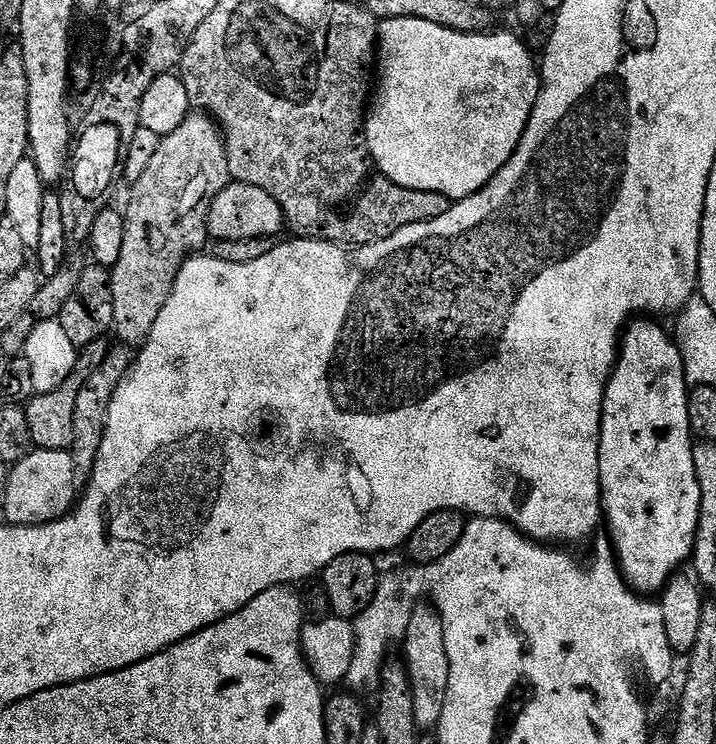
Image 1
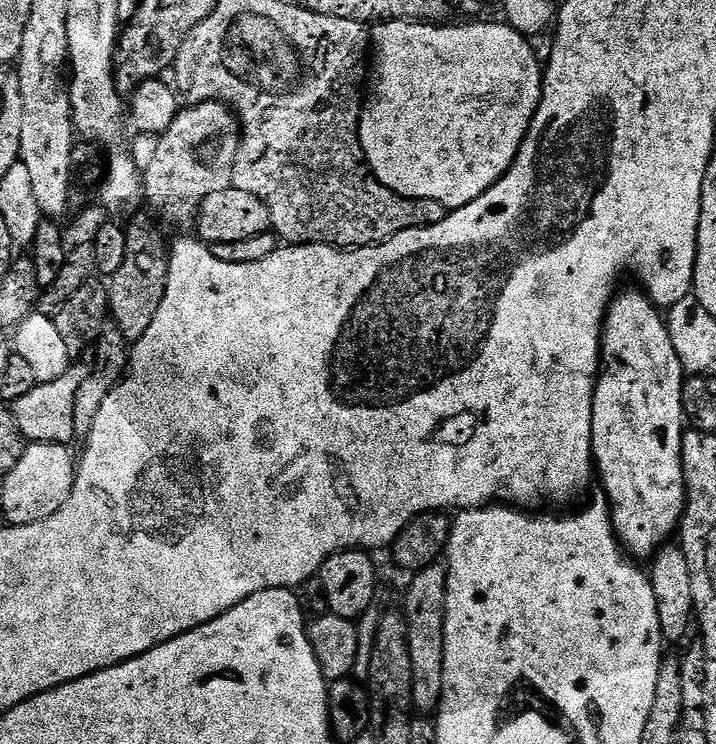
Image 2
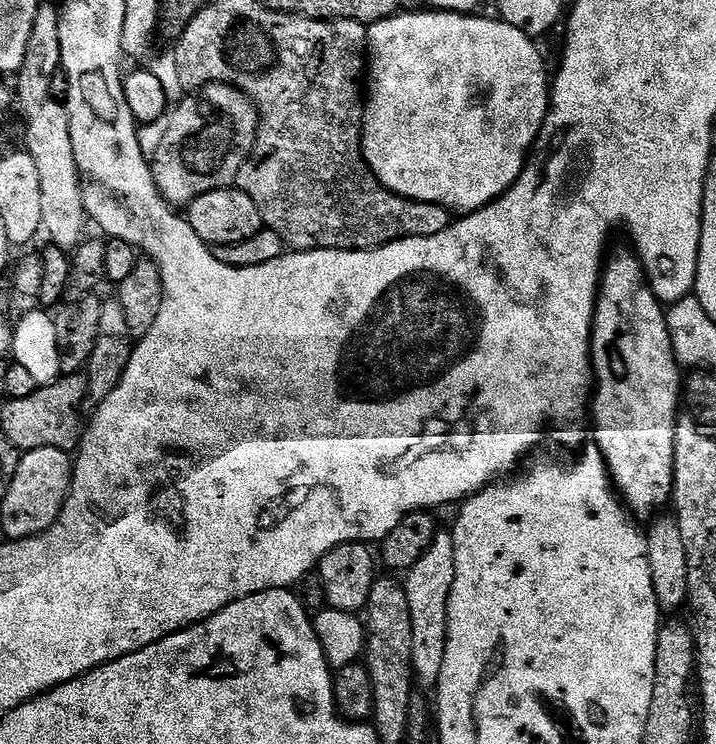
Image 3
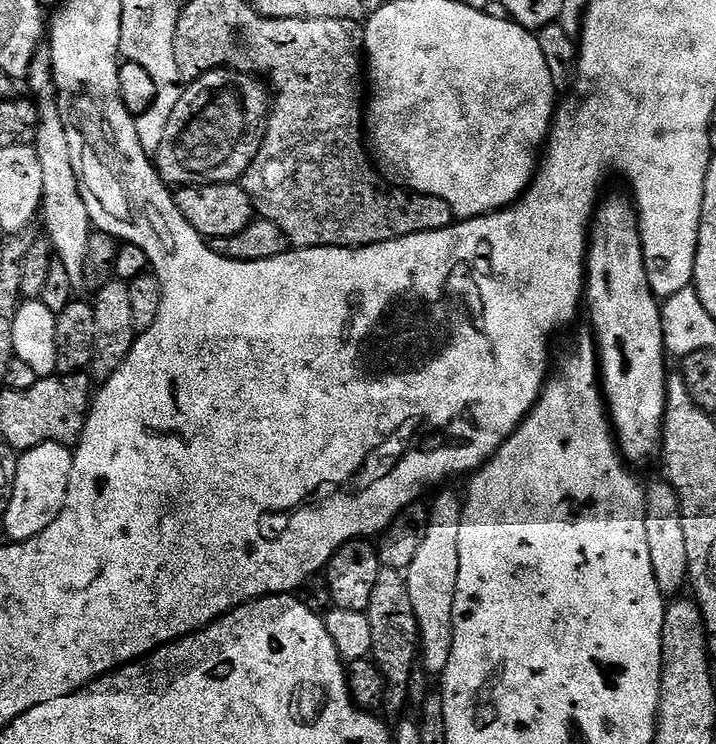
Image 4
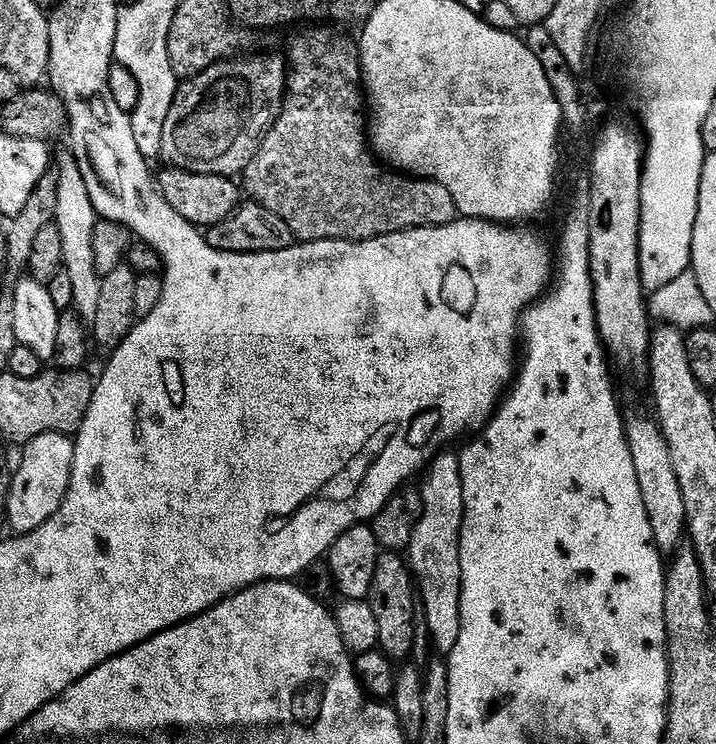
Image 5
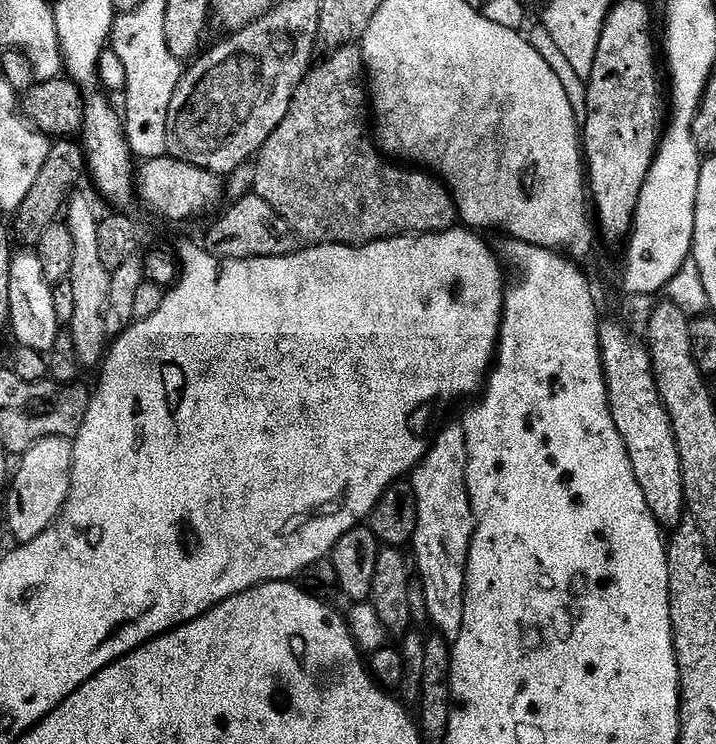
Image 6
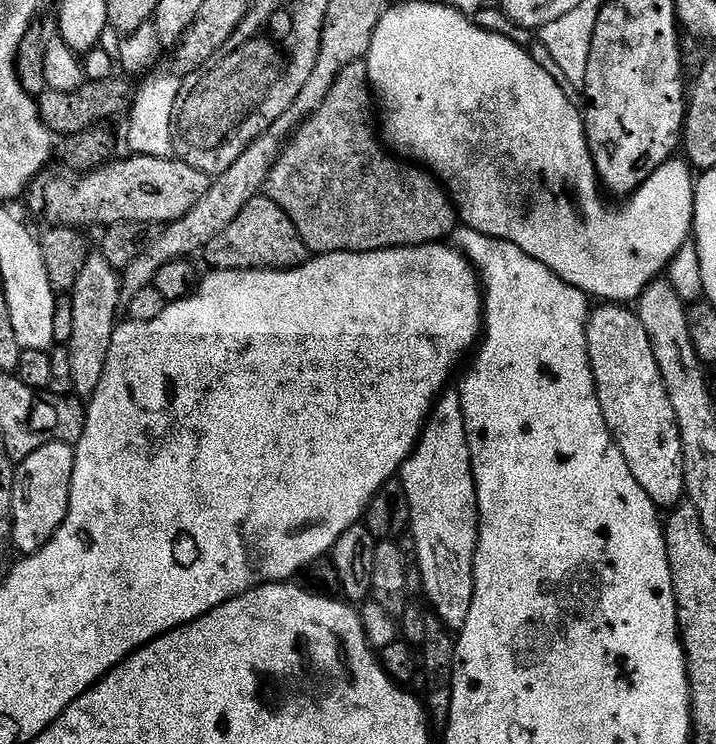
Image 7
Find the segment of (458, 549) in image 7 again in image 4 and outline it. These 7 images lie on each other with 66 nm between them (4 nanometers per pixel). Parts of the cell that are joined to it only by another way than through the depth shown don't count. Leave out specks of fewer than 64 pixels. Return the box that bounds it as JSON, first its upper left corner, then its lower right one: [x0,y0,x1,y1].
[406,492,462,678]

